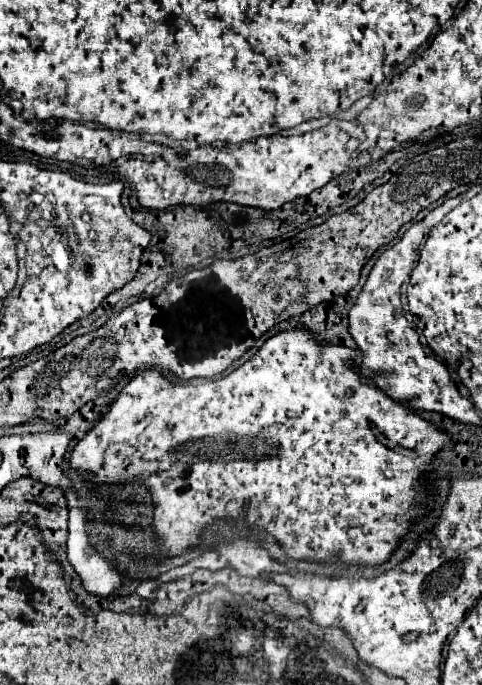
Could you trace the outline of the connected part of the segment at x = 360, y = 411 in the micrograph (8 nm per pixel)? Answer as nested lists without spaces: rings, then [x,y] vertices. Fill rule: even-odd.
[[[302,330],[280,332],[264,342],[264,346],[240,368],[226,376],[222,373],[212,378],[192,378],[178,383],[168,382],[159,368],[148,368],[136,374],[118,394],[118,398],[110,404],[108,414],[74,446],[70,456],[70,466],[96,474],[96,482],[124,482],[132,478],[140,478],[154,502],[154,532],[162,538],[162,554],[176,556],[190,546],[200,542],[200,530],[214,518],[232,516],[232,512],[246,512],[248,524],[253,528],[264,528],[270,532],[288,552],[290,558],[310,558],[326,562],[330,556],[338,556],[346,564],[382,564],[390,552],[398,546],[398,540],[408,532],[410,522],[416,516],[422,516],[428,504],[428,494],[420,486],[422,472],[428,470],[430,458],[450,440],[444,432],[436,430],[430,422],[416,416],[408,406],[402,406],[388,398],[380,388],[372,384],[372,380],[364,374],[358,376],[350,370],[354,352],[346,346],[318,346],[314,338]],[[264,448],[272,448],[272,454],[264,454]]]

